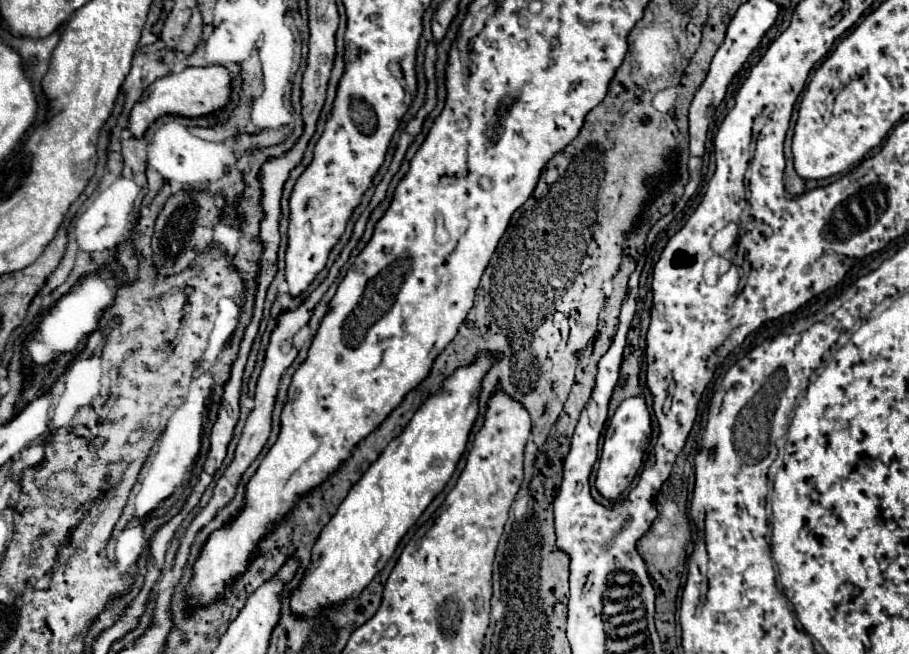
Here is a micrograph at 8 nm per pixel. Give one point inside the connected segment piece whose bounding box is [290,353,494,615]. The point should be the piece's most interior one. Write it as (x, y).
(356, 544)

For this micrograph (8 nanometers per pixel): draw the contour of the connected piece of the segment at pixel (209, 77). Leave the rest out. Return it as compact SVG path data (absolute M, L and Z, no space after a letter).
M220 65L186 67L184 71L160 77L150 87L146 87L146 91L142 93L142 99L130 109L128 131L136 139L140 139L148 129L148 125L154 123L154 119L158 119L160 115L174 113L174 115L198 117L198 115L214 113L228 103L228 95L230 95L230 71L226 67L220 67Z

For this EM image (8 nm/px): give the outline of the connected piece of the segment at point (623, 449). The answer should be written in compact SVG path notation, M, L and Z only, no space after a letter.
M638 395L638 397L630 397L630 399L622 401L606 427L604 447L602 447L602 455L598 459L596 489L600 491L600 495L604 499L616 499L628 489L628 485L632 483L632 479L636 477L636 473L642 465L642 455L650 443L650 433L652 433L650 413L646 409L644 399Z

